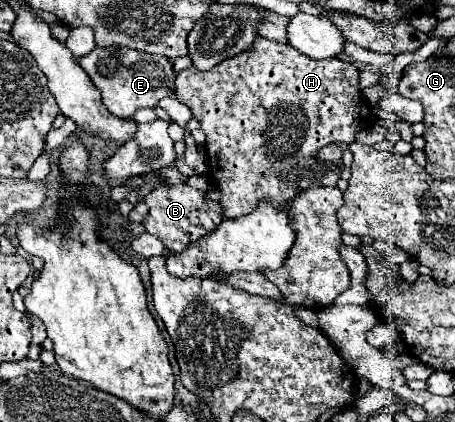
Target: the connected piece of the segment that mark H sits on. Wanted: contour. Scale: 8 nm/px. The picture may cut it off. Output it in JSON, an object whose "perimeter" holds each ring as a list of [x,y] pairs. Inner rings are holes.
{"perimeter":[[[262,36],[256,38],[252,50],[226,58],[212,70],[202,72],[188,66],[178,72],[176,96],[192,110],[192,116],[202,124],[206,134],[210,180],[222,190],[220,202],[224,206],[224,218],[250,214],[262,198],[274,204],[290,202],[298,194],[294,186],[296,176],[292,174],[296,164],[302,168],[316,168],[314,154],[320,148],[332,142],[352,144],[356,134],[372,118],[372,108],[360,92],[360,72],[352,62],[340,58],[308,58],[292,44],[270,42]]]}

